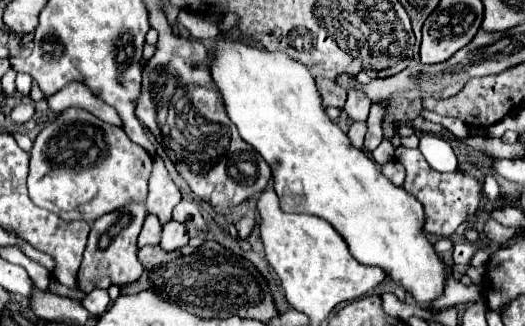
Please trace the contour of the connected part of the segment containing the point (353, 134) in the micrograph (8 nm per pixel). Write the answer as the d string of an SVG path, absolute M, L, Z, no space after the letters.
M353 122L353 126L351 126L351 130L347 132L347 136L351 138L351 144L355 146L355 148L359 148L359 150L363 150L365 152L365 146L363 146L363 136L365 136L365 122Z

